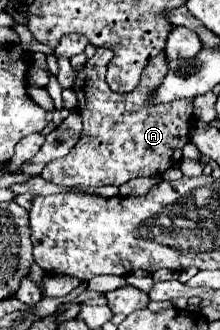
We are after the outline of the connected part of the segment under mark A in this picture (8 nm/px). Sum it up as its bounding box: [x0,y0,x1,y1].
[42,48,192,186]

